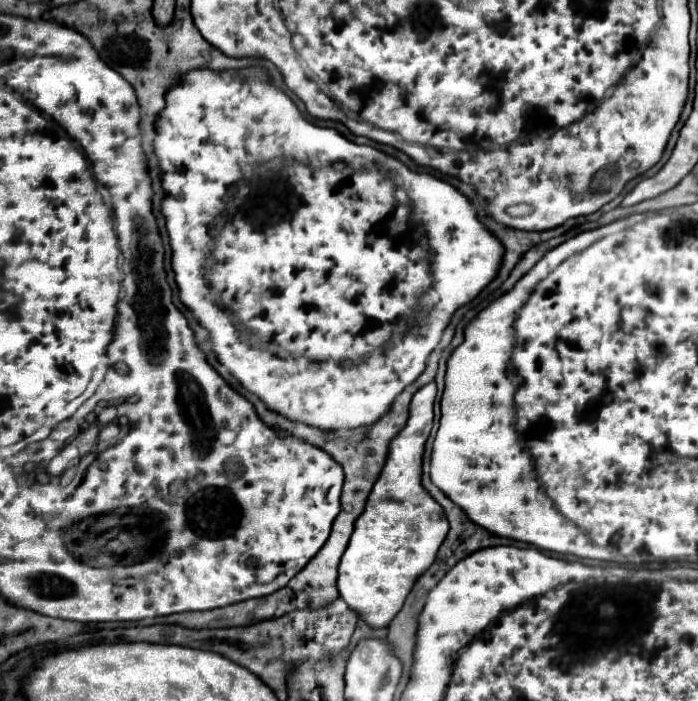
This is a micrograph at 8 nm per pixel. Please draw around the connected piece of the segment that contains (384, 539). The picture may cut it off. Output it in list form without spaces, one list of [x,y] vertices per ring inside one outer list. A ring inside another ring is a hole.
[[[435,382],[415,392],[409,406],[409,420],[389,444],[387,462],[367,498],[363,514],[355,520],[355,530],[339,564],[337,588],[341,598],[373,628],[383,628],[395,618],[415,580],[433,564],[449,532],[443,508],[419,484],[423,448],[433,426],[435,394]]]

